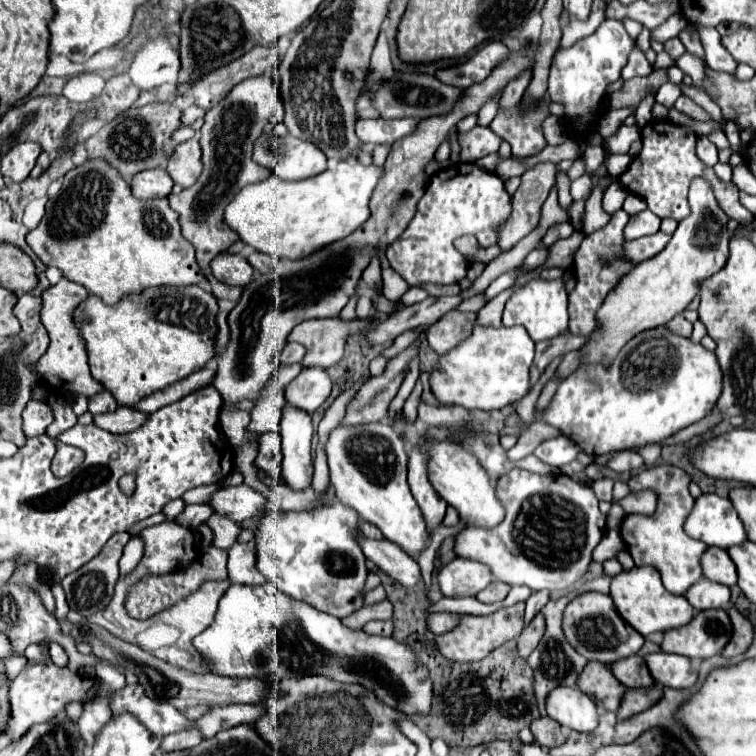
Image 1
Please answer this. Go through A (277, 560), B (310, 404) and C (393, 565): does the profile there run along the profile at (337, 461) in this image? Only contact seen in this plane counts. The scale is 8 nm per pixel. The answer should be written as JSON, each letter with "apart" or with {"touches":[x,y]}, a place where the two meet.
{"A":{"touches":[350,507]},"B":"apart","C":{"touches":[399,546]}}

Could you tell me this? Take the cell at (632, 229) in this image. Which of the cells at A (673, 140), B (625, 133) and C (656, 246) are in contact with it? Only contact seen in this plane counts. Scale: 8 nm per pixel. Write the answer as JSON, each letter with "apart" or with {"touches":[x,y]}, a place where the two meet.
{"A":{"touches":[654,213]},"B":"apart","C":{"touches":[642,236]}}

